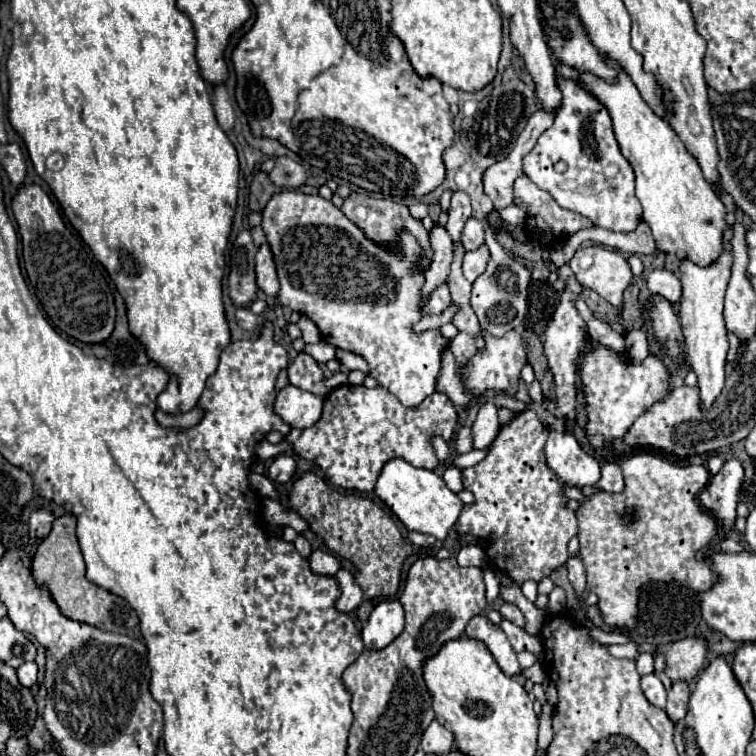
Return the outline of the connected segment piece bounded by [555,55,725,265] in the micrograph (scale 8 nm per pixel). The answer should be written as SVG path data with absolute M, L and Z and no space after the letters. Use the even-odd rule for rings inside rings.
M603 55L603 59L609 67L617 71L615 83L607 83L605 79L593 73L581 73L559 61L555 61L555 65L565 79L583 83L583 87L593 97L597 97L597 101L603 103L605 109L609 111L619 149L635 171L635 193L643 207L643 219L651 225L653 237L655 241L659 241L659 249L675 255L677 259L687 257L697 265L709 265L723 251L721 247L721 237L725 229L723 203L717 199L715 191L707 185L695 157L687 153L685 145L679 141L671 125L663 117L653 113L653 109L637 91L631 77L609 55Z

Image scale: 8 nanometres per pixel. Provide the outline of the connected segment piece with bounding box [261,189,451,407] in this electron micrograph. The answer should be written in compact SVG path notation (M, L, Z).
M281 191L281 193L275 193L269 203L265 205L263 209L263 223L261 223L265 235L267 235L267 243L271 245L271 251L275 255L275 263L277 263L277 275L279 275L279 281L281 281L281 291L279 291L279 303L285 305L285 307L291 307L293 311L299 311L301 315L307 315L321 331L321 337L331 343L333 347L339 347L339 349L345 349L345 351L351 351L355 355L361 355L367 363L369 363L369 375L381 385L385 387L389 393L393 393L401 405L405 407L417 407L425 397L429 397L433 391L435 391L435 383L437 383L437 375L439 375L439 367L441 367L441 355L449 343L447 337L441 335L439 329L429 329L429 331L423 331L423 333L415 333L413 331L413 325L425 317L425 315L441 315L445 307L451 305L451 293L449 293L449 287L447 285L439 285L425 301L425 305L421 307L421 287L425 285L425 269L419 265L423 261L423 249L419 247L419 241L409 233L409 231L401 231L399 233L399 239L397 239L397 245L399 249L393 251L391 247L387 245L377 245L375 241L371 241L351 219L347 219L343 215L341 209L337 209L333 205L333 201L329 199L323 199L319 195L307 195L307 193L301 193L301 191Z

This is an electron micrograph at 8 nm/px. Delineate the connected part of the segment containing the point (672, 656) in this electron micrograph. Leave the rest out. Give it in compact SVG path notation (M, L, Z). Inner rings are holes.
M687 637L683 641L675 641L665 657L665 673L671 681L691 681L707 663L707 643L697 637Z

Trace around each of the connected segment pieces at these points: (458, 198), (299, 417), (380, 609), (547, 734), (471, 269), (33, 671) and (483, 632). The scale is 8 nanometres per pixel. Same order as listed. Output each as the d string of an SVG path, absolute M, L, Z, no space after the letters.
M455 191L449 207L449 221L447 221L447 231L451 235L453 242L461 242L461 231L463 231L463 221L471 215L471 199L463 191Z
M287 385L277 393L275 413L291 427L311 427L319 421L323 409L323 397L317 397L295 385Z
M383 599L375 605L367 625L361 631L367 649L387 647L405 627L405 611L399 599Z
M549 703L543 705L543 715L539 719L539 749L547 749L549 743L553 741L553 729L551 729L551 713L553 707Z
M481 245L473 251L467 251L465 257L463 257L463 275L467 281L475 281L483 269L487 267L487 261L489 261L489 247L487 245Z
M35 661L23 663L17 669L17 675L19 675L19 681L21 681L23 687L33 687L37 683L37 663Z
M481 613L481 615L471 617L469 623L467 623L465 633L469 637L475 637L475 639L483 641L491 649L491 653L493 653L497 665L503 669L503 673L507 673L509 677L521 673L521 667L519 667L519 661L517 661L517 653L513 651L507 635L503 633L503 629L499 625L491 623L487 619L487 615Z

